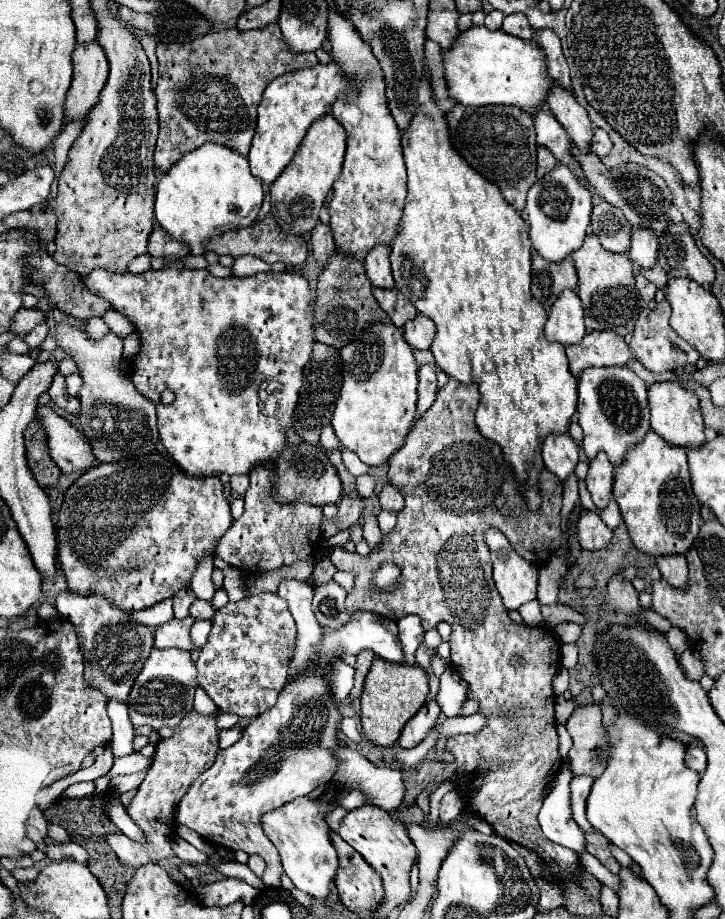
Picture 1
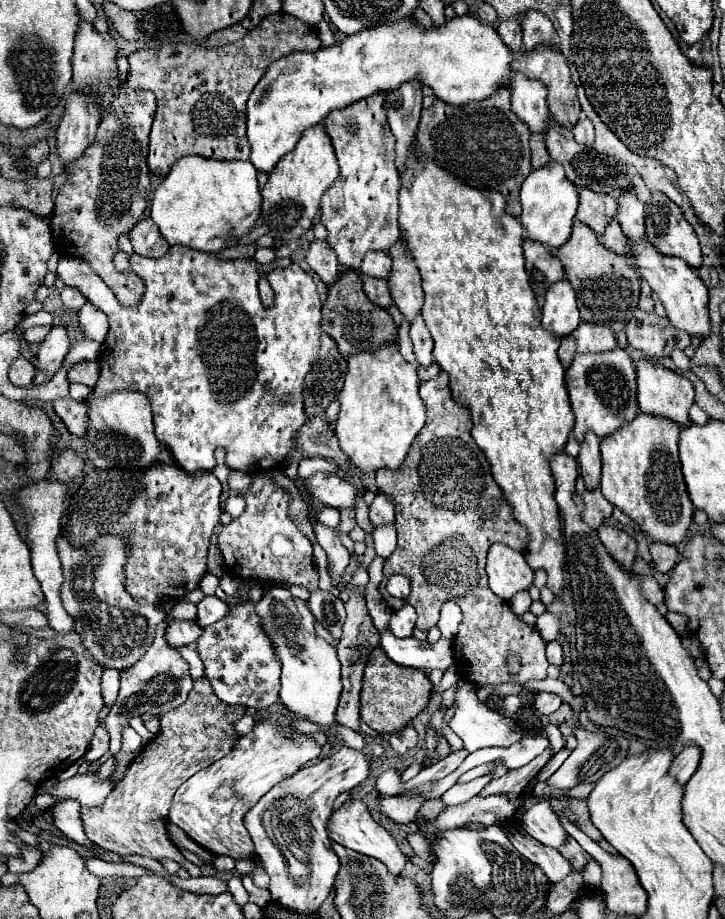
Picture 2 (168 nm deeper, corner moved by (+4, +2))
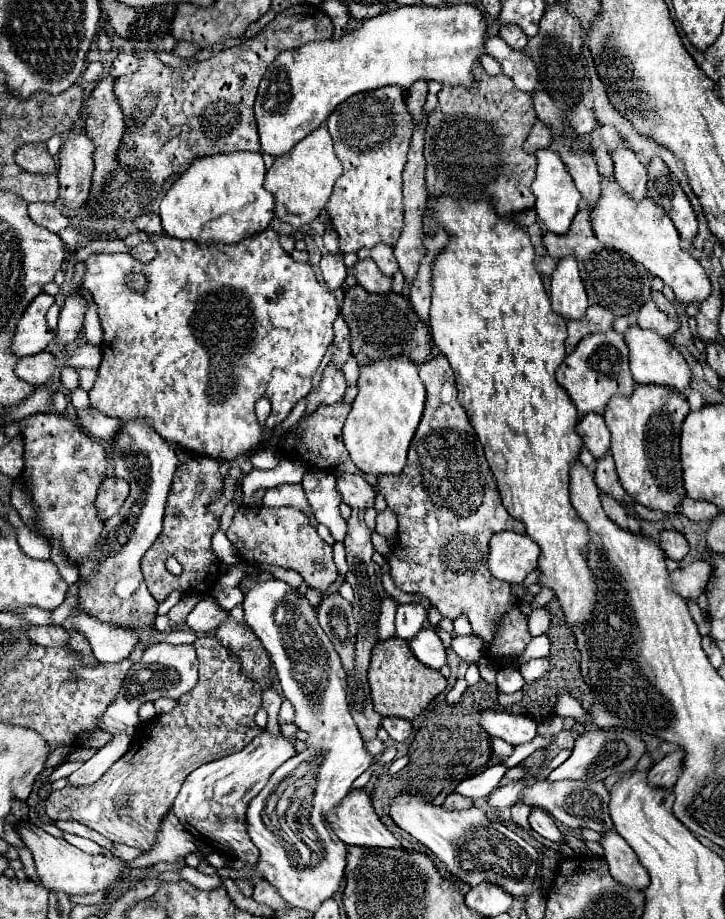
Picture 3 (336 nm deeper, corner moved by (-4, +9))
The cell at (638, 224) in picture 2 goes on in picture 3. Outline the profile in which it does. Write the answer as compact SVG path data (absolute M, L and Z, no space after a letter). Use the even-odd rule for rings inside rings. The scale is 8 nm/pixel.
M619 139L617 151L611 155L615 165L615 179L617 183L633 197L643 199L647 197L647 171L637 159L637 155L631 151L629 143L625 139Z

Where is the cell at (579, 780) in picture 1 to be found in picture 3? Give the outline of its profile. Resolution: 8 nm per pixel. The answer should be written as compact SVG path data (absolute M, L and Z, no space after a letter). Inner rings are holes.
M615 831L607 833L601 839L601 847L605 849L605 861L609 865L611 875L615 881L623 883L627 889L645 889L649 885L649 873L639 863L635 851L629 847L627 841Z

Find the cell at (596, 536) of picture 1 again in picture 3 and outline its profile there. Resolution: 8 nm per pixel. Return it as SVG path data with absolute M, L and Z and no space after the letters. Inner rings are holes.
M607 453L603 459L597 461L597 471L595 471L595 483L597 487L615 497L617 501L625 501L629 495L623 491L621 483L619 483L619 477L617 477L617 471L615 471L615 461L611 457L611 453Z

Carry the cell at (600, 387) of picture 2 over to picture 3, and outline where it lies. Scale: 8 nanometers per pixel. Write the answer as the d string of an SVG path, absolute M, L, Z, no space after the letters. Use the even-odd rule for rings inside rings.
M607 331L603 335L585 335L579 341L579 347L557 369L557 383L567 391L571 401L577 407L579 419L587 413L603 413L609 399L615 395L631 395L635 381L631 379L629 359L627 359L627 345L623 335L617 331Z

